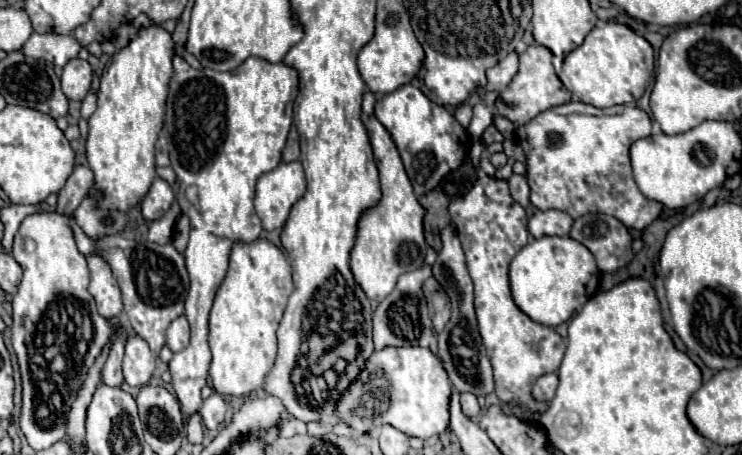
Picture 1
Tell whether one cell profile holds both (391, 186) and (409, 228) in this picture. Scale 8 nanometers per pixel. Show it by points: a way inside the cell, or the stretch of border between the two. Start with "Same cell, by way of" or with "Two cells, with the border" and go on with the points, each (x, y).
Same cell, by way of (393, 223)

